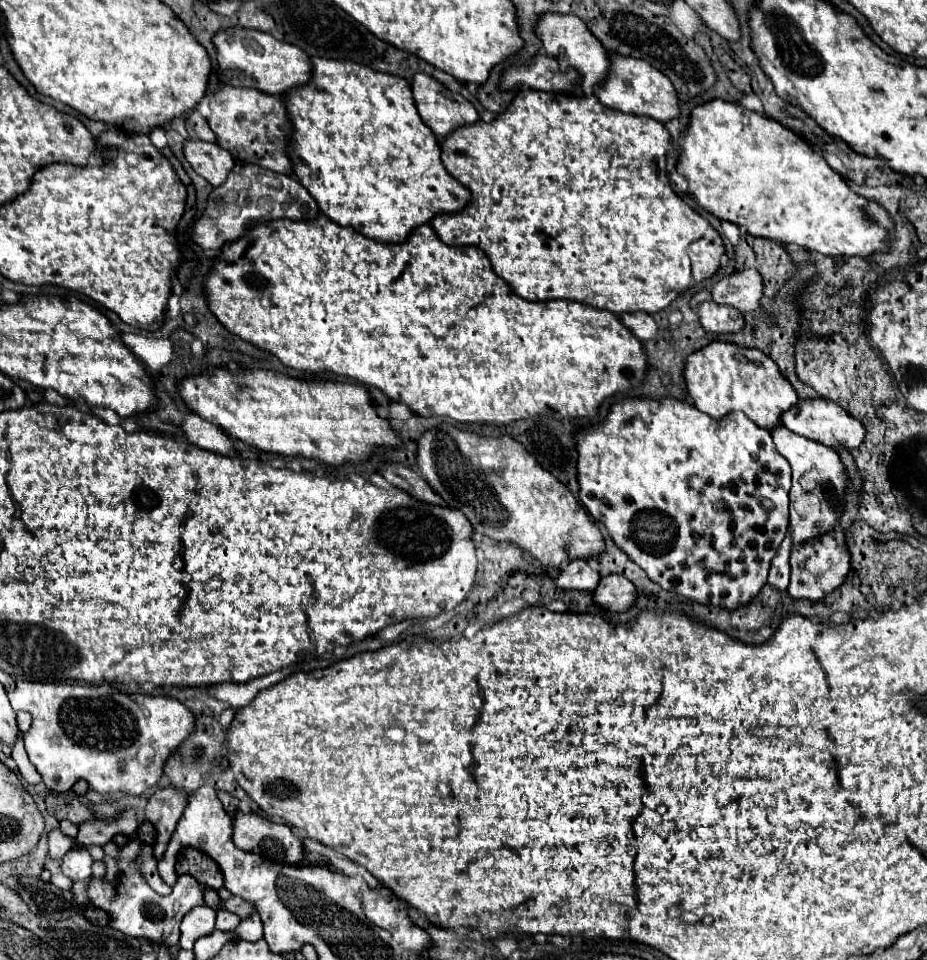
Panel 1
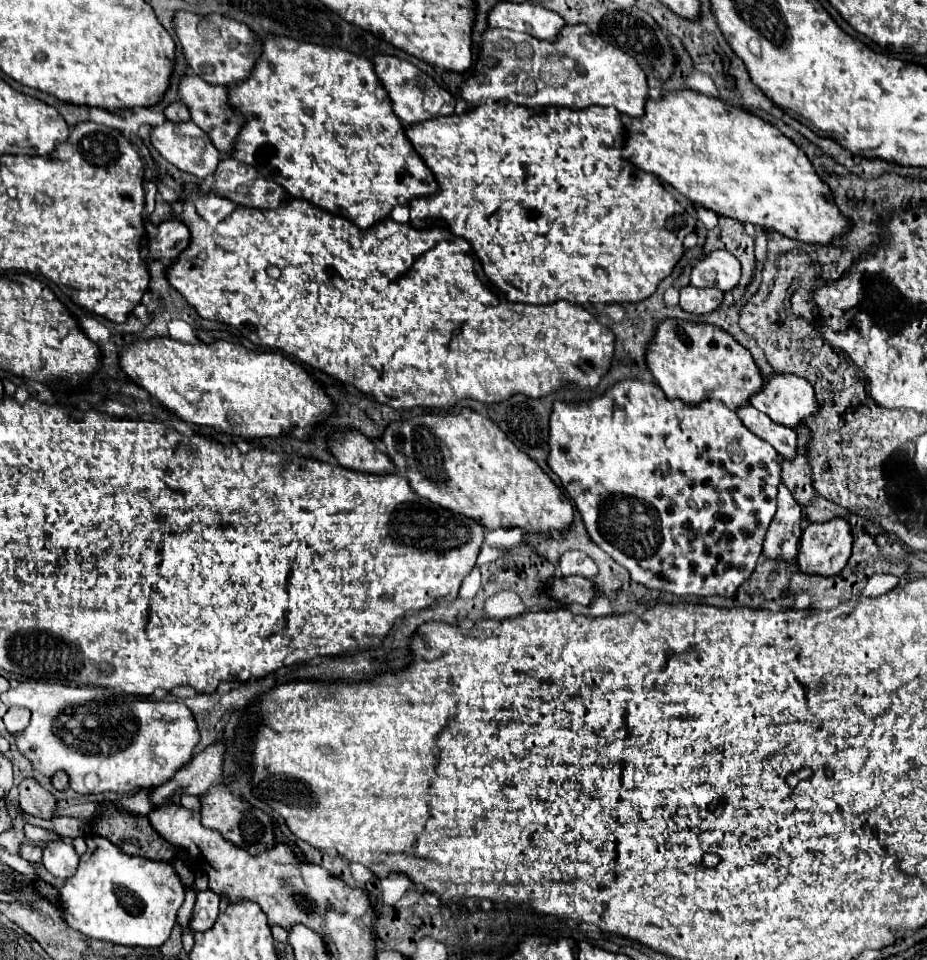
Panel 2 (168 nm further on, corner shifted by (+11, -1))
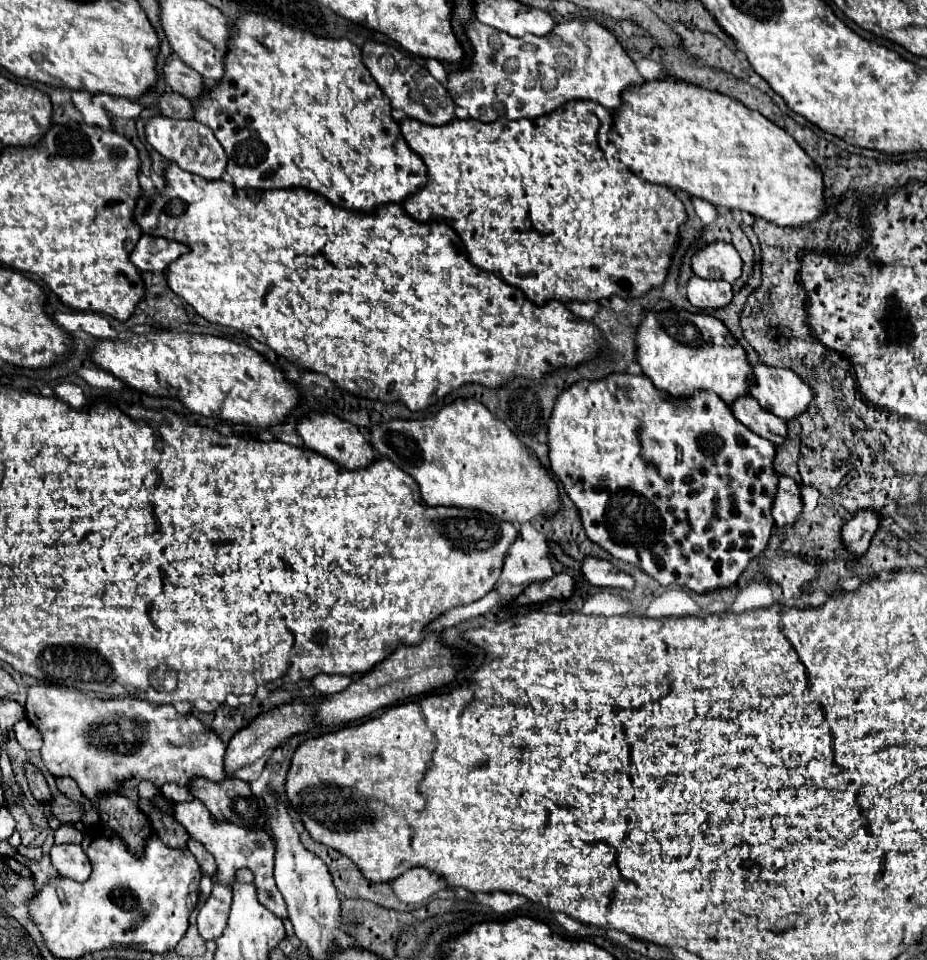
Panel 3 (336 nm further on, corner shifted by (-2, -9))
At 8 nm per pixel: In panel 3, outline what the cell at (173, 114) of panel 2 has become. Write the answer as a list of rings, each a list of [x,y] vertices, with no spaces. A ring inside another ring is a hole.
[[[165,93],[159,99],[159,105],[161,105],[161,111],[163,111],[165,117],[171,117],[171,119],[193,119],[191,101],[181,97],[179,93]]]

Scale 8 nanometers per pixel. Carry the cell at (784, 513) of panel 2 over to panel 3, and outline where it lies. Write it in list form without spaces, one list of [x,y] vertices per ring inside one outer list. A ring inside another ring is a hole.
[[[779,475],[779,489],[773,505],[775,527],[783,529],[789,525],[795,525],[801,513],[803,513],[803,503],[801,503],[799,485],[791,477]]]

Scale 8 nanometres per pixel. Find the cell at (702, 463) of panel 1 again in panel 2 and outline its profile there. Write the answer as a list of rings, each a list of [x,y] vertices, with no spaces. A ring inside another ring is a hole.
[[[626,379],[620,381],[604,391],[604,395],[594,397],[590,401],[572,403],[572,401],[554,401],[552,413],[550,413],[550,453],[548,453],[548,467],[560,477],[562,487],[568,491],[568,495],[574,499],[584,527],[590,535],[590,539],[606,551],[618,565],[626,567],[632,581],[646,585],[648,589],[660,589],[668,591],[672,595],[684,597],[710,597],[710,595],[722,595],[732,597],[736,589],[752,575],[756,561],[762,553],[762,541],[766,535],[766,527],[770,525],[770,519],[776,511],[776,493],[778,493],[778,481],[780,477],[780,463],[778,453],[774,447],[766,441],[762,441],[752,431],[746,431],[742,421],[734,411],[728,407],[722,407],[716,399],[706,399],[704,403],[682,403],[680,399],[668,399],[664,391],[656,383],[646,383],[638,379]]]

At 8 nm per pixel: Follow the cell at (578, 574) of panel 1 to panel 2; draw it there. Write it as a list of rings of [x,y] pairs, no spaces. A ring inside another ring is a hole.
[[[566,551],[560,557],[558,565],[560,565],[562,575],[580,575],[586,579],[594,579],[598,575],[596,563],[582,551]]]

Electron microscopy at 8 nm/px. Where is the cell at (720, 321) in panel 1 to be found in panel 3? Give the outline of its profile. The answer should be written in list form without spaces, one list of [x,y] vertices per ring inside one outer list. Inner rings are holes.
[[[693,275],[687,285],[687,299],[693,307],[701,311],[709,309],[721,309],[727,307],[733,299],[733,289],[725,281],[711,281],[711,279],[699,279]]]

